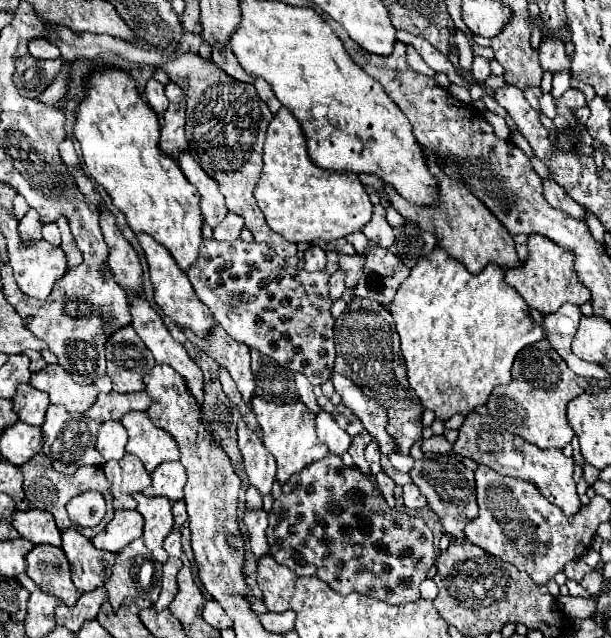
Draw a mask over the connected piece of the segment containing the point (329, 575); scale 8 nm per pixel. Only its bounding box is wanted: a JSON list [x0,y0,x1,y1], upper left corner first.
[268,453,436,605]

